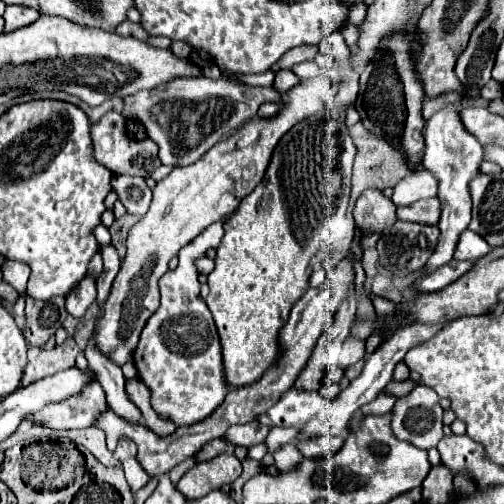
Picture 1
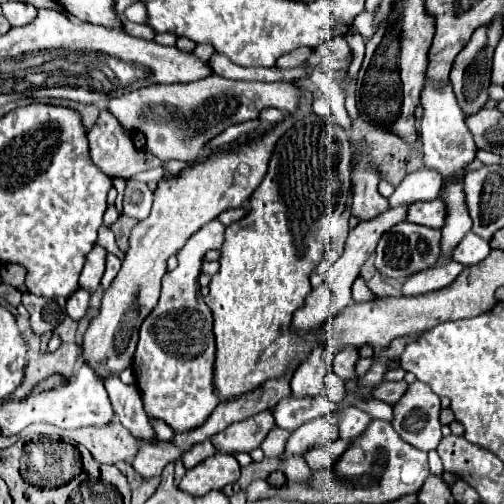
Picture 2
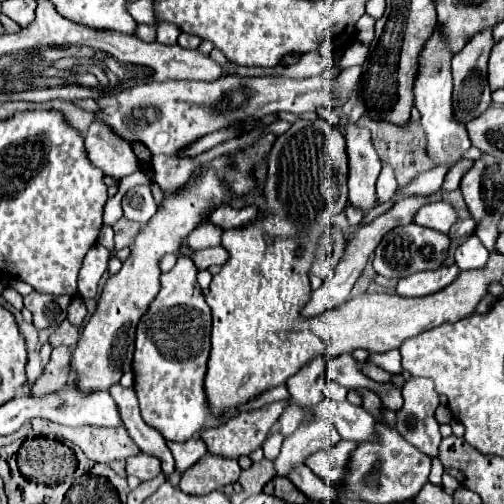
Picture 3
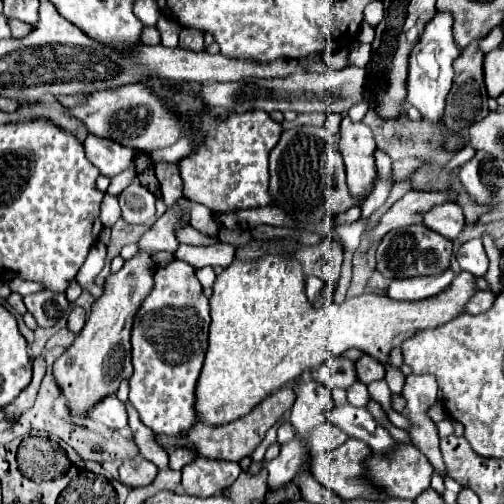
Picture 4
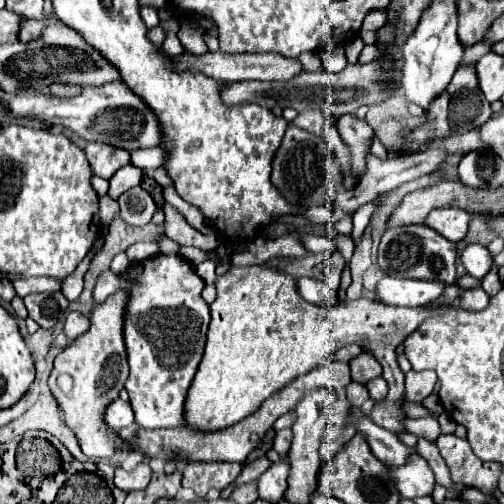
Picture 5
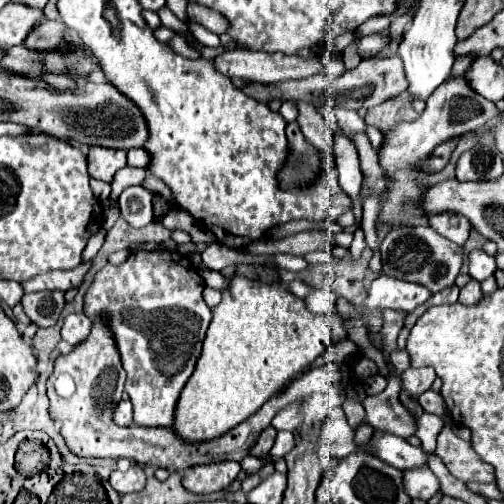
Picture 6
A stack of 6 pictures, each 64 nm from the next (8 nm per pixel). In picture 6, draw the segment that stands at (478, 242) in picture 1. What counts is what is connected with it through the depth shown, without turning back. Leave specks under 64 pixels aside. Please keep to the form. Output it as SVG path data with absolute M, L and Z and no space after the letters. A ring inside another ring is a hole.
M476 248L468 254L468 264L470 264L470 276L478 282L486 280L488 276L494 274L496 270L496 262L492 256L488 256L482 248Z

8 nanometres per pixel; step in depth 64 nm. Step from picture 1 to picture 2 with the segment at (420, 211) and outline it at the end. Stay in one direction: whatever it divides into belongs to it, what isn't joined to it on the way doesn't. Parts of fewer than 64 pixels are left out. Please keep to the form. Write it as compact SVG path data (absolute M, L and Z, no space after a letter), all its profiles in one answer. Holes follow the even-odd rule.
M438 198L430 202L414 202L406 210L406 220L430 228L440 228L440 224L444 224L444 202Z

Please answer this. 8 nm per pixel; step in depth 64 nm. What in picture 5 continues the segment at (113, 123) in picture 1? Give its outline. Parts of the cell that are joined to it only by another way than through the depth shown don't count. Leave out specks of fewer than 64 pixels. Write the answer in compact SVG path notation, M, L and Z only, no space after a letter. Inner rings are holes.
M88 142L86 158L96 176L110 180L120 168L130 164L130 152L124 148L116 148L112 144Z

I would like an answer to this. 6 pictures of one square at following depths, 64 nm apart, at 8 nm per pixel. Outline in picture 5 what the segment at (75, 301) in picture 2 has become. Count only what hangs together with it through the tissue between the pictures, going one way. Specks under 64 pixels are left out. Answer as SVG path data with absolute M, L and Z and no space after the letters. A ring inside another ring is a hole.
M70 312L68 318L66 318L66 324L64 324L64 334L66 334L70 340L74 340L74 338L78 338L80 334L84 334L88 326L90 326L88 316L84 316L84 314L80 314L80 312Z

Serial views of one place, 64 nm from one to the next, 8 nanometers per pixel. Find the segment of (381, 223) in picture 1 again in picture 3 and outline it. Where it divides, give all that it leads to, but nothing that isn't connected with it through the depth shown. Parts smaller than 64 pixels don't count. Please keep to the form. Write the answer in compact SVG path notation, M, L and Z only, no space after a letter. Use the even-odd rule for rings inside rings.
M354 124L346 128L346 152L350 164L350 204L368 214L372 208L378 206L376 180L380 176L382 164L376 156L376 150L372 148L366 128L356 128Z

